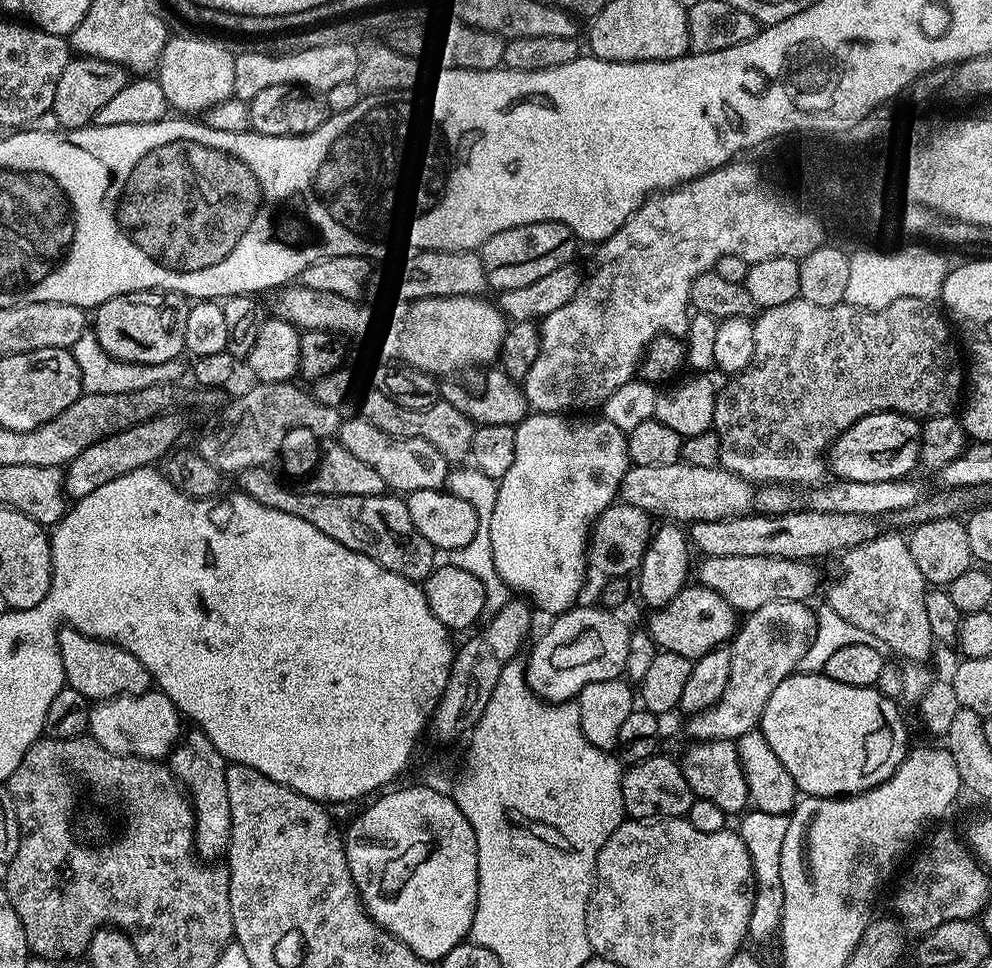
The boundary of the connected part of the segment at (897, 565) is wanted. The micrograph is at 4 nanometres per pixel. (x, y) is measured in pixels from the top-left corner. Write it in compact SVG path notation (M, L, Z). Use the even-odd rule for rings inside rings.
M881 531L839 557L840 577L829 586L826 604L850 626L874 634L889 653L902 656L903 661L928 662L934 641L926 619L926 581L914 563L907 539L899 531L891 531Z

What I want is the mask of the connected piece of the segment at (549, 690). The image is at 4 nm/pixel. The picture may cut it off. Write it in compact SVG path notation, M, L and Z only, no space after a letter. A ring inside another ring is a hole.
M580 607L559 613L526 659L524 676L534 695L542 700L572 702L590 682L606 682L625 675L630 628L607 607Z

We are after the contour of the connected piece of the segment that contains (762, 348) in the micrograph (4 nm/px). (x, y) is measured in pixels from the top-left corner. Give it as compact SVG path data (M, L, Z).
M910 296L898 298L898 302L890 302L890 306L877 312L867 312L864 308L856 308L847 302L834 306L814 306L814 302L806 302L799 298L786 302L783 306L763 309L754 320L752 361L741 372L735 373L729 379L732 381L725 388L723 385L716 393L712 428L720 437L719 467L738 474L744 480L751 480L757 486L765 484L816 486L825 479L826 460L824 455L829 451L832 441L840 437L850 426L854 426L854 422L875 412L901 412L904 416L913 418L953 415L961 403L962 393L966 388L966 368L962 360L960 364L960 352L956 349L955 342L952 341L952 332L948 329L949 321L942 315L939 307L937 307L938 309L932 307L936 306L922 298Z

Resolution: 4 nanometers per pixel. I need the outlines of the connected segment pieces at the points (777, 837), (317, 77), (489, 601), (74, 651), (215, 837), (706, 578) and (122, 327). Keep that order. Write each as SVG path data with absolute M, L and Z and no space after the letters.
M748 810L739 817L739 820L738 831L742 842L746 842L756 883L756 893L750 910L748 940L751 943L764 944L771 936L773 939L779 933L782 922L782 842L786 838L788 816Z
M357 45L314 46L310 50L298 50L298 54L271 56L259 50L235 53L233 97L251 102L255 96L269 86L297 85L316 94L325 94L339 84L351 85L355 81L362 59Z
M456 466L449 471L446 488L458 498L470 502L470 506L474 506L474 514L478 514L478 534L474 534L474 539L467 546L451 552L450 562L462 570L470 570L470 574L474 574L474 578L478 578L478 582L482 582L482 586L486 590L486 609L489 613L493 613L499 611L500 607L510 598L508 584L500 577L494 566L494 550L490 550L490 534L488 533L490 514L494 514L494 502L498 498L496 489L498 482L494 478L486 478L486 474L482 474L482 470L478 470L474 466L460 467L464 466Z
M67 626L61 628L56 637L67 687L78 690L78 694L85 696L89 702L112 700L115 696L140 696L153 687L154 681L152 675L146 670L146 666L142 666L142 662L138 662L138 658L134 658L134 654L130 654L119 644L107 644L104 640L83 636L78 630Z
M199 730L185 731L176 741L175 748L168 753L166 763L171 768L176 779L184 785L192 802L192 811L196 813L195 855L205 862L216 862L225 855L228 843L232 837L230 826L230 794L226 794L226 770L229 761Z
M704 556L700 564L699 583L705 588L714 590L737 613L747 614L766 606L766 602L779 600L807 601L808 596L816 592L820 584L820 576L815 572L811 563L803 560L787 560L773 556Z
M145 290L127 292L101 304L94 312L94 333L106 354L122 363L156 364L179 357L185 351L187 296L178 292Z

